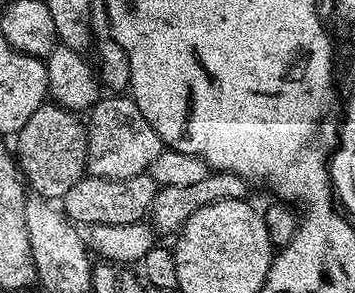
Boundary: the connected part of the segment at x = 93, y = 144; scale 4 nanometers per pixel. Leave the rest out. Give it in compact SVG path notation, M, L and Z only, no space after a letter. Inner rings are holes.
M130 97L99 98L88 111L86 123L86 169L98 179L127 179L149 172L152 161L160 157L164 144L156 129L148 125L144 113Z

